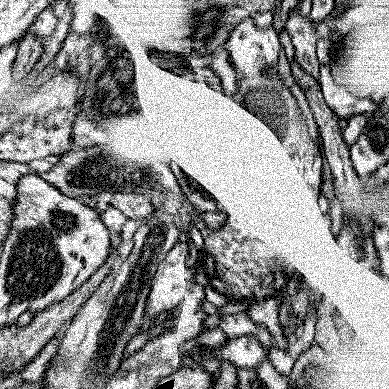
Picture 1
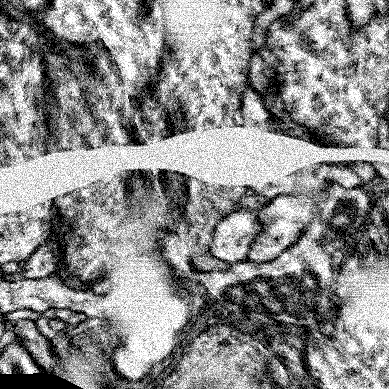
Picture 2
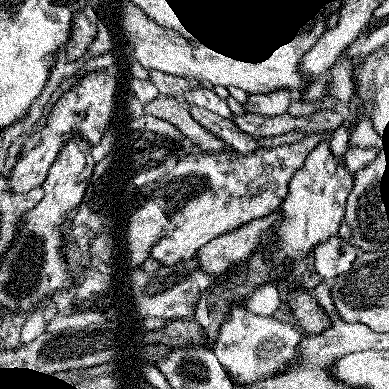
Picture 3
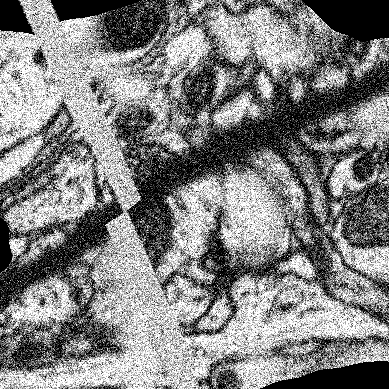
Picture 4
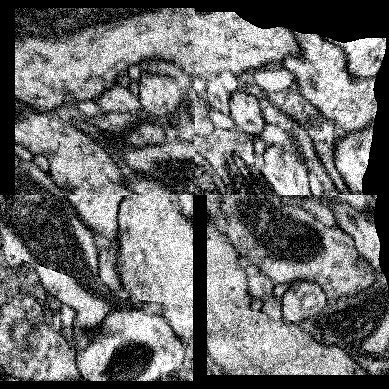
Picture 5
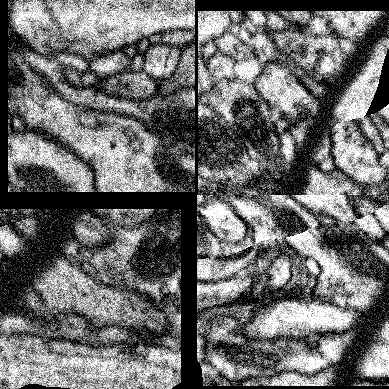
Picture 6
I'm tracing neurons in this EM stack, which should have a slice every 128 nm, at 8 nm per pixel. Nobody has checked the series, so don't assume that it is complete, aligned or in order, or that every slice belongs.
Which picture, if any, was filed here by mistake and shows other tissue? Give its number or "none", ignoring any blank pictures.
2

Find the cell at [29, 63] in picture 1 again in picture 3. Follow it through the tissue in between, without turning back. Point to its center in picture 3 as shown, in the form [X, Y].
[84, 27]

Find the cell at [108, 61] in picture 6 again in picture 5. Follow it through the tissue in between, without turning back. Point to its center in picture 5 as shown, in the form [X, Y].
[121, 98]

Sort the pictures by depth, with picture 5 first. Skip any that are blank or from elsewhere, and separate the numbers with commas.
5, 6, 3, 4, 1

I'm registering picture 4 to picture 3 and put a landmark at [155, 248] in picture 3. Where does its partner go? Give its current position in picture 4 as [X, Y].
[216, 242]

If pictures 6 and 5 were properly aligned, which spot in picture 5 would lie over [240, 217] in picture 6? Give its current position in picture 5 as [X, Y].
[0, 220]

